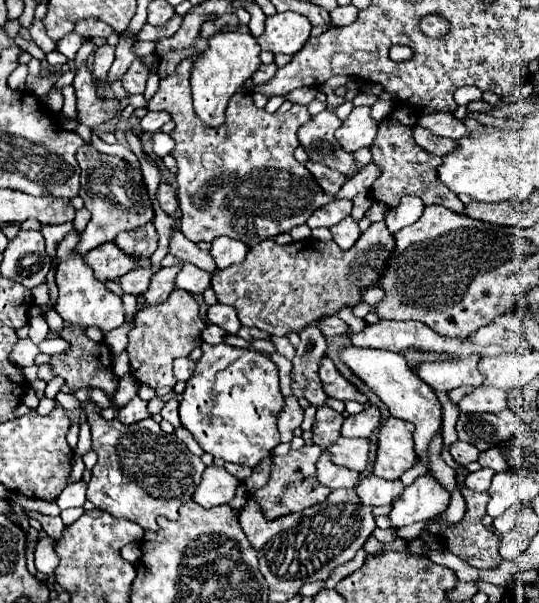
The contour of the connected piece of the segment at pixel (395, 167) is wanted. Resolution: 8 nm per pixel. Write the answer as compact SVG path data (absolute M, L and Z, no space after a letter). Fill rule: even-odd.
M395 117L383 119L379 123L377 139L371 147L371 155L373 155L373 163L381 167L381 175L375 179L375 183L369 189L369 195L375 201L381 201L389 207L397 207L403 195L415 195L415 197L421 197L425 205L437 203L455 213L463 213L463 203L459 201L459 197L453 191L449 191L449 187L445 187L437 177L437 167L443 163L441 157L423 151L415 143L413 127L399 123Z

